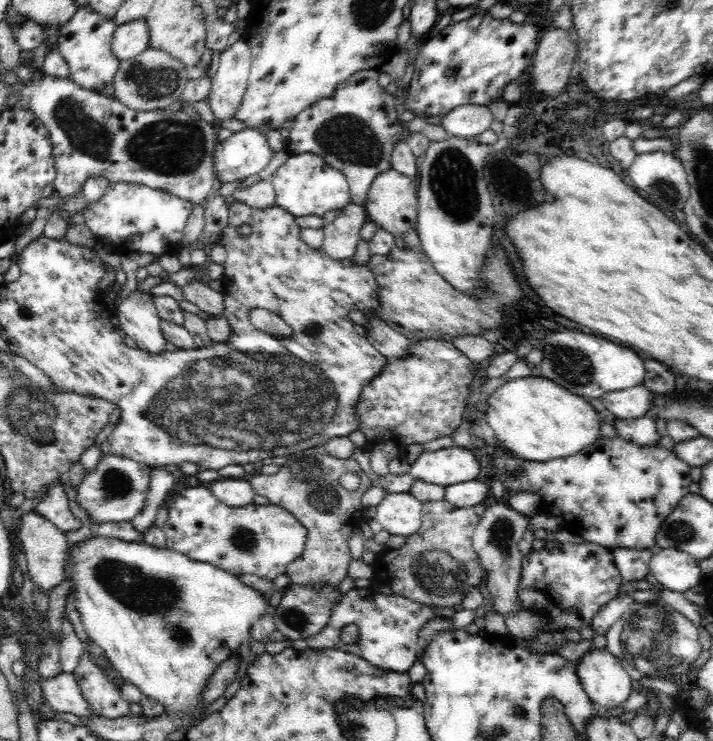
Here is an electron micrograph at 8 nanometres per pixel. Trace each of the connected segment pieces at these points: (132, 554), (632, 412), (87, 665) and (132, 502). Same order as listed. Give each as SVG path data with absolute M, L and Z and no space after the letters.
M92 536L91 538L74 542L66 548L66 560L64 560L64 577L63 581L70 583L70 593L74 592L73 601L76 611L79 614L84 632L88 635L91 642L102 649L105 658L119 670L123 680L132 682L134 686L138 686L143 696L147 696L152 700L157 700L165 706L165 712L173 712L173 714L181 714L185 716L184 725L192 724L196 720L198 714L202 714L204 707L200 701L200 692L206 686L206 682L215 668L230 656L234 650L241 649L248 642L248 632L250 632L250 624L256 622L264 610L266 610L267 600L263 599L258 591L245 586L240 582L237 576L231 575L229 572L218 568L210 563L196 562L189 556L176 552L162 546L150 546L144 542L124 542L119 538L105 538L105 536Z
M644 385L606 392L600 396L602 404L618 418L638 418L646 415L652 393Z
M87 650L80 653L78 666L72 675L90 707L90 714L109 719L130 715L130 702L120 697L120 686L116 686L103 672Z
M102 455L94 470L86 473L76 489L76 502L93 524L132 521L144 507L149 492L150 470L128 457Z

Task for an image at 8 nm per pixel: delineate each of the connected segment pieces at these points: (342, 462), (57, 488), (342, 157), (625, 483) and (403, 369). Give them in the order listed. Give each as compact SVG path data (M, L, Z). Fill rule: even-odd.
M325 445L297 451L294 455L286 456L280 460L279 465L281 468L278 472L274 472L270 476L264 474L254 476L249 480L249 484L256 495L265 497L270 504L277 505L292 513L307 529L305 549L296 560L286 566L285 574L292 584L304 585L304 587L320 589L325 583L332 585L332 587L339 587L341 580L347 576L348 564L353 558L348 546L349 536L366 521L366 508L361 499L371 488L371 481L351 457L338 459L330 456L325 450ZM349 472L360 476L360 486L356 490L347 490L339 482L341 477Z
M66 479L56 480L47 485L46 497L38 501L35 508L44 519L55 525L62 533L76 531L82 527L82 522L75 518L69 510L68 498L65 494Z
M377 69L358 71L336 84L332 97L318 100L292 120L289 135L284 141L290 156L312 153L343 172L348 181L350 202L359 205L365 204L375 176L391 168L392 151L395 144L401 141L406 125L398 120L399 113L394 107L392 94L378 85L378 75Z
M618 435L598 436L594 444L564 459L551 459L544 463L530 461L530 464L528 462L522 464L522 476L518 472L515 480L519 482L523 495L537 494L541 497L540 514L554 515L562 519L560 531L578 534L584 540L604 545L610 550L618 547L655 550L655 536L664 520L678 508L680 500L690 494L689 487L693 482L691 469L673 451L660 448L658 443L640 446Z
M428 339L410 343L408 356L388 360L382 372L374 376L369 384L362 388L360 398L354 406L354 415L358 418L357 430L363 432L370 449L370 466L378 476L387 476L389 464L394 459L400 459L400 448L418 444L426 446L432 440L451 437L460 426L462 414L466 408L466 398L470 391L468 387L474 378L475 364L457 349L450 341Z

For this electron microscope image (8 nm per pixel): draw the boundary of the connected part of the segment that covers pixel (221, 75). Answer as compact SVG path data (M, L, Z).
M246 39L238 40L232 48L219 54L220 65L211 76L208 102L214 119L234 119L246 94L251 69L250 50Z

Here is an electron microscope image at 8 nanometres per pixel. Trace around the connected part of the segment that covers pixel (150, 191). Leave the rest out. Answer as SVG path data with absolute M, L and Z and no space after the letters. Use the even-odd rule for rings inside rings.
M110 183L99 201L84 209L85 224L98 238L112 240L118 250L168 255L180 244L191 210L195 204L162 189L130 183Z

